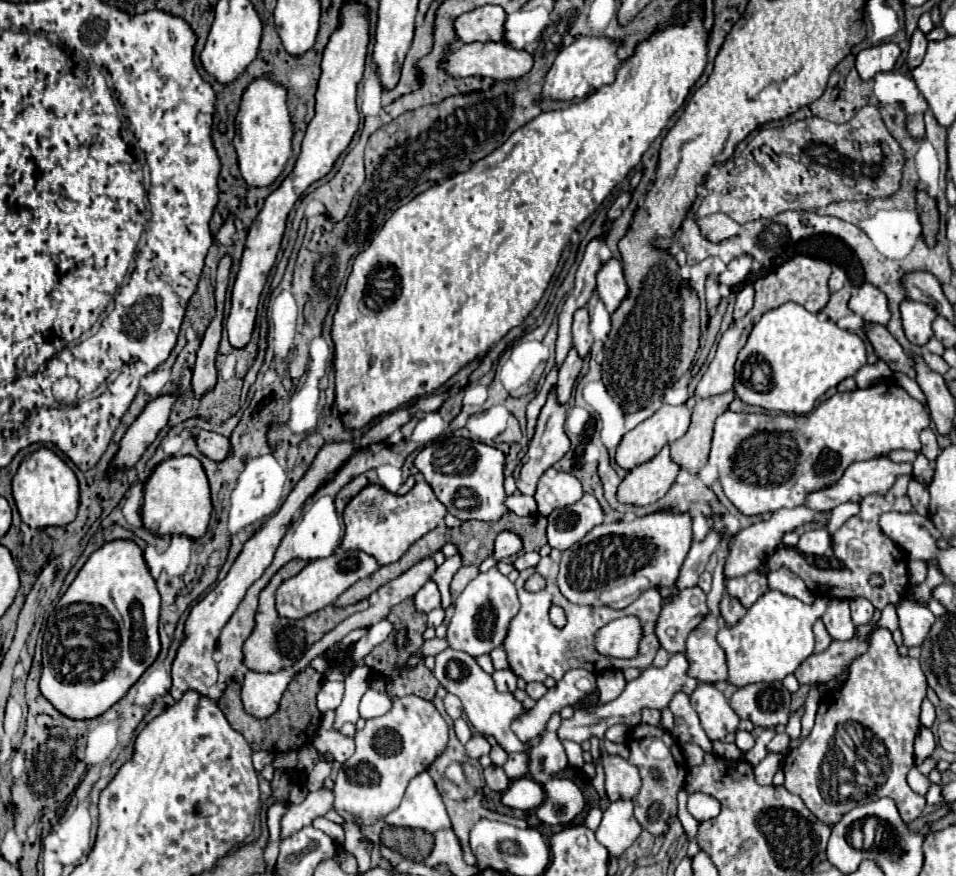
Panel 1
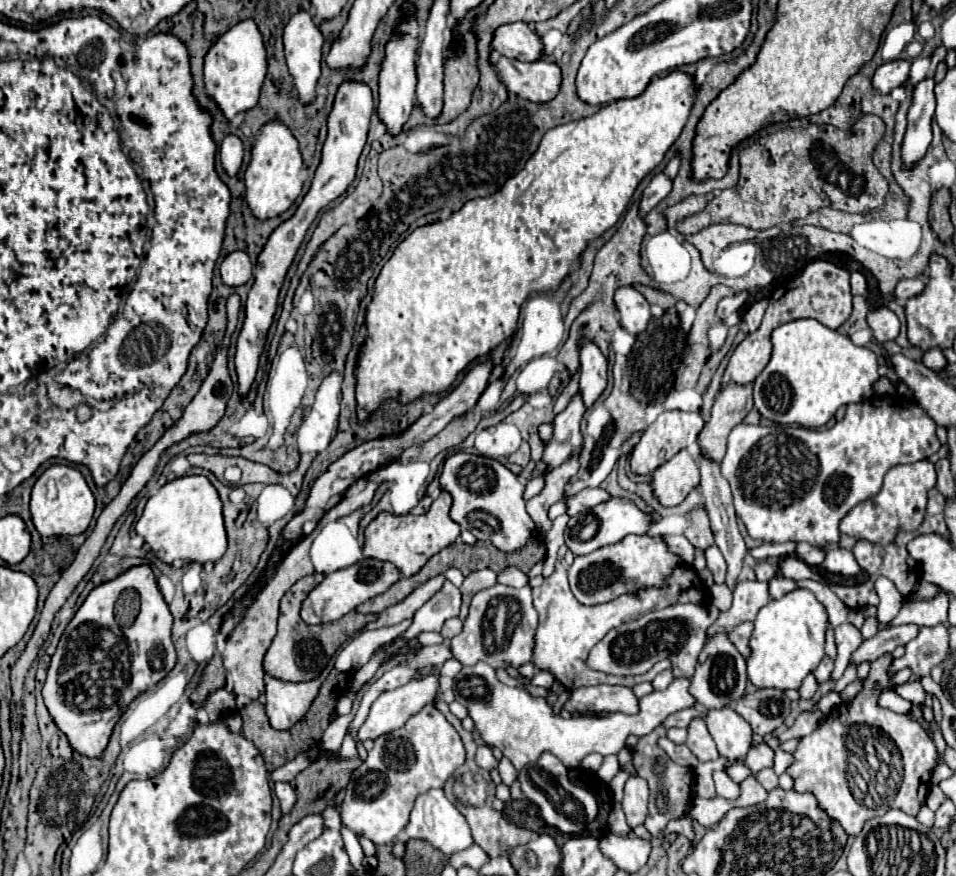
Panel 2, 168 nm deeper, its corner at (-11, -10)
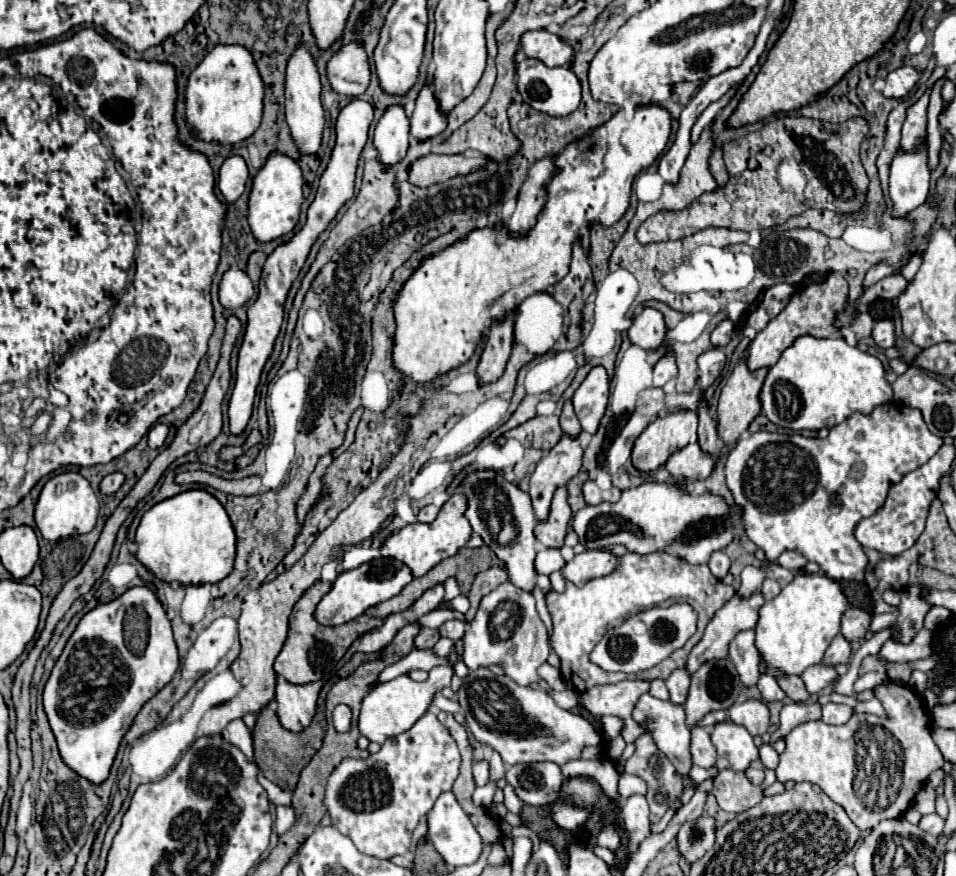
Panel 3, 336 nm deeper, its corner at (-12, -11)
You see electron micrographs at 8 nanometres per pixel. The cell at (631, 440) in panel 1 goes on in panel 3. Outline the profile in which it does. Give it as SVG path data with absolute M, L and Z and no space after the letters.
M674 411L654 419L634 443L634 467L642 473L658 469L672 453L696 443L696 427L698 415L694 411Z

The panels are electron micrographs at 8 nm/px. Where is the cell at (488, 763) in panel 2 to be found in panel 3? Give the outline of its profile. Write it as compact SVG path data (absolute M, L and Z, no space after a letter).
M486 759L474 763L474 781L478 787L482 787L488 781L488 771L490 771L490 765Z

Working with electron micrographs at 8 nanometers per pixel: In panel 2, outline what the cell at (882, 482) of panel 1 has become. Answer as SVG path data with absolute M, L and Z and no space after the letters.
M921 460L915 464L903 464L895 466L885 474L885 482L881 492L855 506L843 520L841 520L841 532L847 536L853 536L857 540L867 540L873 544L889 544L895 540L899 530L913 532L925 518L925 506L927 506L927 492L935 486L935 464L929 460Z

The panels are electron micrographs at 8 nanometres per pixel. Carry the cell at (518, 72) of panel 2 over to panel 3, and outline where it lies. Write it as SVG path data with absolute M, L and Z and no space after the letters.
M524 59L516 63L516 85L522 99L536 111L562 117L580 105L580 81L568 67L546 67L538 59Z

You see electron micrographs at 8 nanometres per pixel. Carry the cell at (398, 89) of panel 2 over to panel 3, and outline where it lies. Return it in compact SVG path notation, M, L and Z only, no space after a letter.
M390 105L374 131L374 145L384 165L400 161L408 151L410 119L402 105Z

